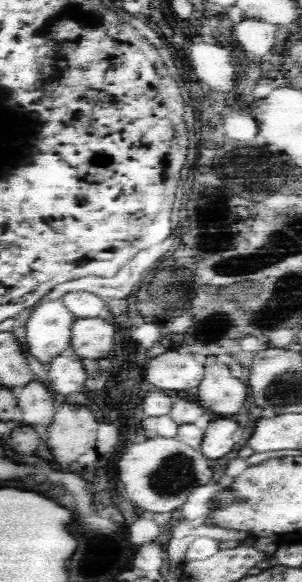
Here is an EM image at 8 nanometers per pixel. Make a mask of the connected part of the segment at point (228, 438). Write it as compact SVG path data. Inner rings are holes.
M218 419L218 421L212 421L206 429L206 435L204 435L204 443L202 443L202 453L208 457L208 459L220 459L224 457L226 453L230 453L234 449L234 433L236 433L236 421L232 419Z

